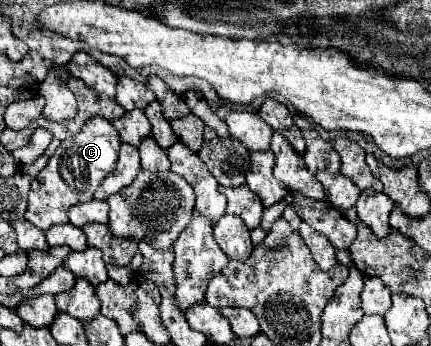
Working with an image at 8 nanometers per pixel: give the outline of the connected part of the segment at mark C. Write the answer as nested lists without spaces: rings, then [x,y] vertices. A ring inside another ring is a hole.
[[[100,118],[84,124],[74,138],[64,140],[50,156],[46,168],[32,180],[28,210],[24,214],[26,220],[42,232],[54,224],[68,222],[68,210],[80,202],[90,202],[98,184],[112,172],[112,168],[116,168],[120,144],[120,136],[116,128],[112,128],[112,122]]]

